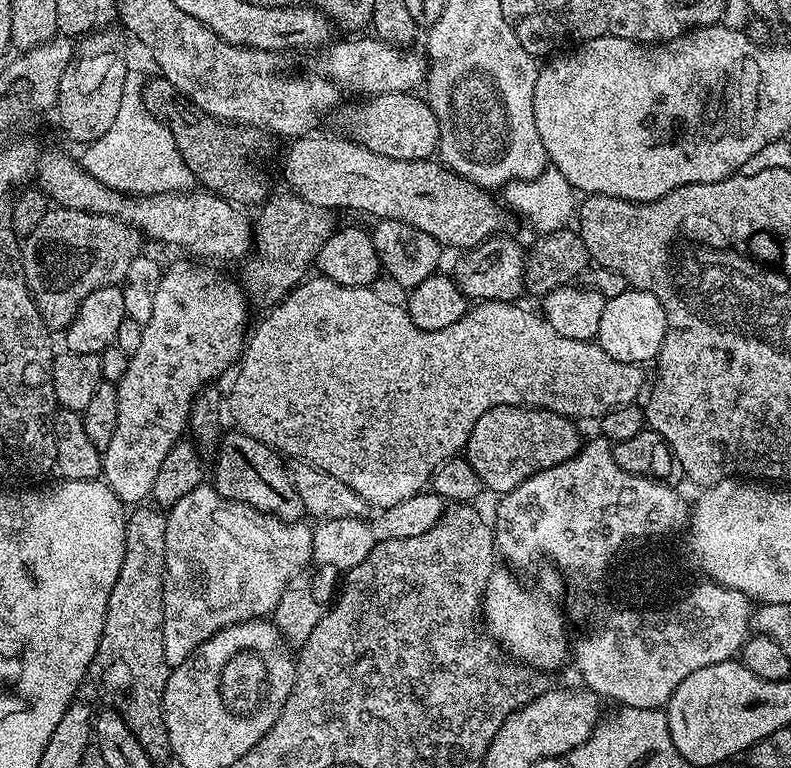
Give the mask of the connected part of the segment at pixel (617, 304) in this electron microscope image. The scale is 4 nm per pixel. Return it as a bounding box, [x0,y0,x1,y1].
[595,287,667,366]

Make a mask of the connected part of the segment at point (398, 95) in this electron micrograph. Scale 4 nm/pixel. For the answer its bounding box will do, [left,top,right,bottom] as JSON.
[340,92,440,160]

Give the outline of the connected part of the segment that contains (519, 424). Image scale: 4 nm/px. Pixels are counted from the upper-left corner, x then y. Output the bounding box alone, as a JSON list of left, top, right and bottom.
[466,406,582,494]

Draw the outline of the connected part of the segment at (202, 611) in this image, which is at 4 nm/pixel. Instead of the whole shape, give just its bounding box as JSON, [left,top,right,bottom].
[162,486,313,669]

